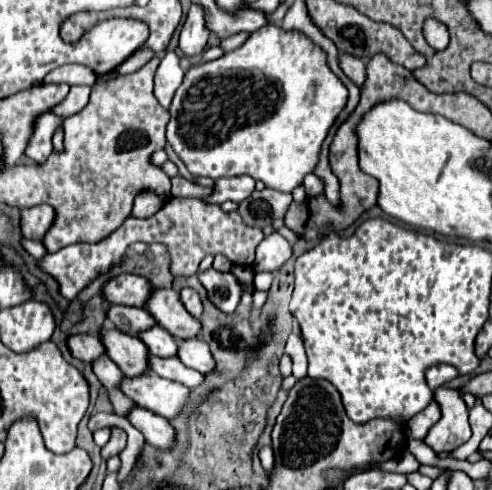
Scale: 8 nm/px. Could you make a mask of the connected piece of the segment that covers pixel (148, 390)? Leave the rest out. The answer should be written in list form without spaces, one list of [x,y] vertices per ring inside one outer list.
[[[153,372],[139,378],[125,378],[123,392],[141,408],[147,408],[165,418],[177,418],[183,412],[183,406],[189,404],[187,386],[165,380]]]

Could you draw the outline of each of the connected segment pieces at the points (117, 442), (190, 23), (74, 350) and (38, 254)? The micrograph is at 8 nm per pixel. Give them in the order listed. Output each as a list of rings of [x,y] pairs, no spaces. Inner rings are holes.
[[[113,428],[111,440],[101,448],[101,458],[109,460],[111,456],[117,456],[125,448],[125,442],[127,442],[127,434],[121,428]]]
[[[193,4],[189,8],[187,20],[181,28],[181,36],[179,36],[179,48],[185,52],[185,56],[195,56],[195,54],[203,54],[207,40],[209,40],[209,28],[205,22],[205,10],[197,4]]]
[[[77,334],[69,338],[69,350],[75,358],[83,362],[95,362],[105,354],[105,346],[101,336],[89,336],[89,334]]]
[[[23,240],[23,246],[25,246],[25,250],[27,250],[31,256],[35,256],[35,258],[43,258],[43,256],[49,254],[47,248],[45,248],[41,242],[35,242],[35,240]]]

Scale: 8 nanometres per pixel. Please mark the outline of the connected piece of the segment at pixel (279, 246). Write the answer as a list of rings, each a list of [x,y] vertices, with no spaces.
[[[273,230],[269,236],[263,238],[263,242],[257,246],[257,258],[255,258],[255,272],[267,270],[275,272],[283,262],[291,258],[291,244],[277,232]]]

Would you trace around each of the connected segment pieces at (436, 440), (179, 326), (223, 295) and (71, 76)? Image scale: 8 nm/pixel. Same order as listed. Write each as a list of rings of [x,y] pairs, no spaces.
[[[441,386],[435,390],[433,400],[441,406],[441,420],[429,430],[425,442],[437,452],[451,452],[471,438],[471,426],[467,420],[467,406],[461,394],[453,388]]]
[[[155,288],[155,294],[151,294],[151,302],[147,302],[145,308],[151,312],[151,316],[155,316],[159,326],[175,334],[179,340],[197,338],[201,334],[201,322],[191,318],[175,290]]]
[[[213,268],[207,272],[199,272],[199,280],[207,288],[209,300],[227,314],[235,312],[243,292],[251,288],[245,286],[233,272],[217,272]]]
[[[69,64],[67,70],[69,70],[67,72],[67,78],[65,78],[65,72],[61,68],[59,70],[59,76],[55,80],[65,82],[65,84],[87,84],[87,86],[93,86],[95,84],[97,74],[89,66],[85,66],[85,64]]]

